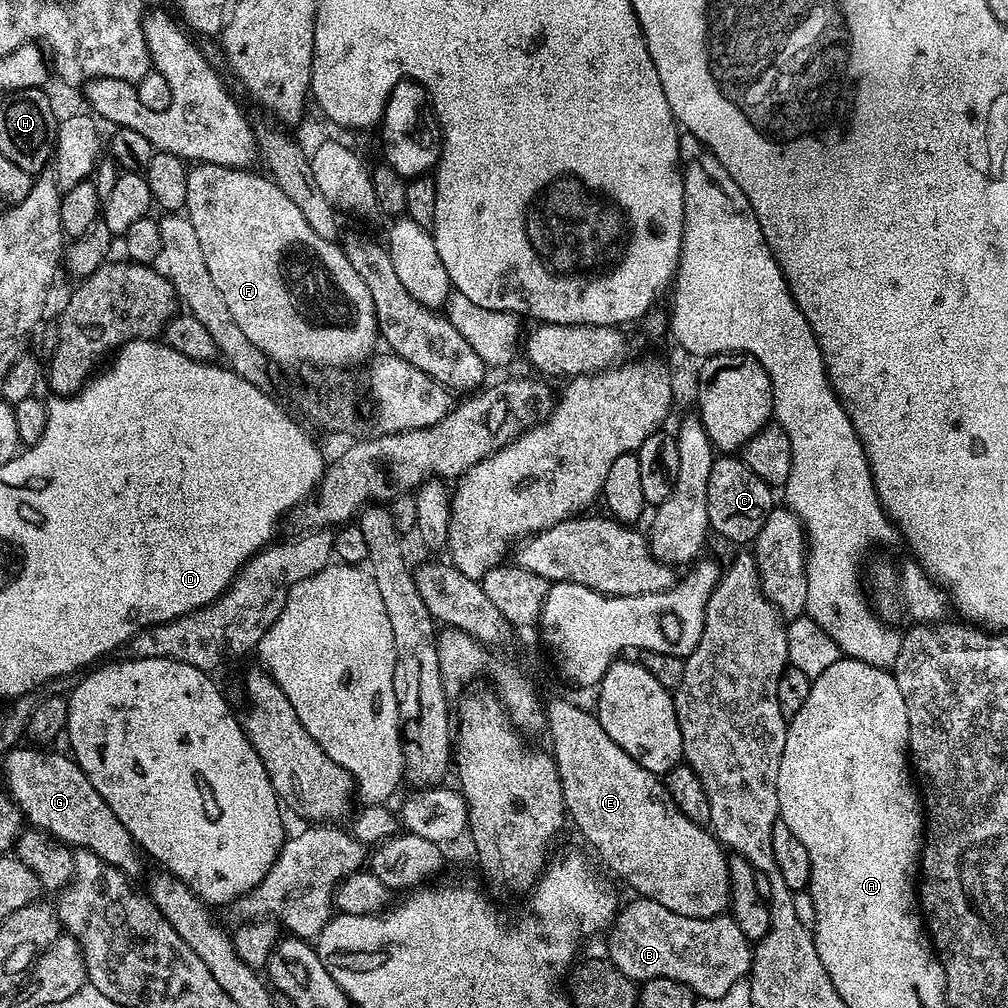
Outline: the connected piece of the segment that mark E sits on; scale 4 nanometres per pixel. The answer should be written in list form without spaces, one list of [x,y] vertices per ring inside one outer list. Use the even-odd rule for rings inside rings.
[[[560,698],[545,705],[545,725],[546,732],[549,732],[552,740],[552,748],[550,747],[556,768],[559,770],[559,778],[563,786],[564,807],[566,816],[569,821],[576,823],[578,831],[584,835],[584,840],[600,855],[600,860],[613,872],[616,876],[621,876],[630,887],[633,888],[637,897],[645,900],[653,900],[658,902],[658,906],[666,906],[666,910],[674,910],[674,914],[686,914],[686,918],[714,918],[715,916],[723,916],[730,908],[730,870],[728,862],[729,853],[725,846],[720,843],[711,831],[705,825],[690,822],[690,818],[686,818],[686,814],[682,814],[682,810],[678,810],[678,806],[674,802],[674,798],[670,798],[670,794],[665,789],[663,781],[659,775],[646,770],[636,759],[630,758],[628,754],[617,743],[614,742],[606,730],[602,729],[601,722],[597,719],[595,713],[592,713],[576,706],[572,702],[562,700]]]

